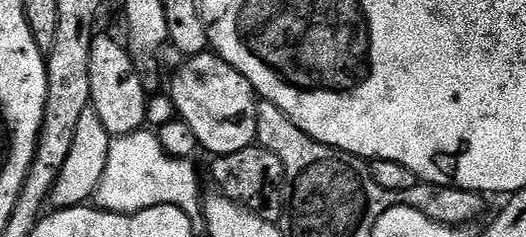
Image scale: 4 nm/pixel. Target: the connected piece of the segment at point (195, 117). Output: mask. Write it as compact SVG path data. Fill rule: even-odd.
M210 51L184 59L182 63L183 65L176 70L175 77L171 80L169 95L175 103L178 119L184 120L189 130L193 130L199 148L211 152L212 157L217 157L237 154L237 150L252 147L256 143L257 134L257 97L250 82L237 70L233 70L229 62L225 62Z

